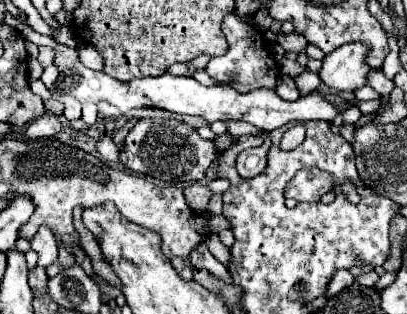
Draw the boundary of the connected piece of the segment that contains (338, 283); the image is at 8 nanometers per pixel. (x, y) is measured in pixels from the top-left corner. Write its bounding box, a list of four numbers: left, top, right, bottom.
[328,270,356,296]

